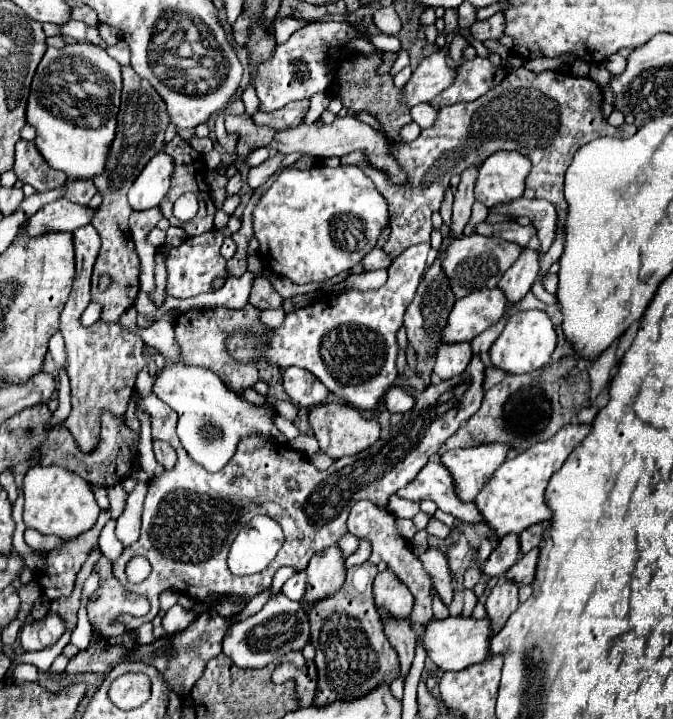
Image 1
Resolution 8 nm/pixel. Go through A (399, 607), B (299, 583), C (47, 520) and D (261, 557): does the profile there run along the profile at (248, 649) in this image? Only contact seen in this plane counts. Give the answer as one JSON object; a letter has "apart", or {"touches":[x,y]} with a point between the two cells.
{"A":"apart","B":{"touches":[289,598]},"C":"apart","D":"apart"}

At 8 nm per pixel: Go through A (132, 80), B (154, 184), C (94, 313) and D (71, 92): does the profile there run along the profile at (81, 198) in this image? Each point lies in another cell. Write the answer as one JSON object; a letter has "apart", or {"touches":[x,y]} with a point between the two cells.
{"A":{"touches":[94,185]},"B":"apart","C":"apart","D":{"touches":[80,178]}}

